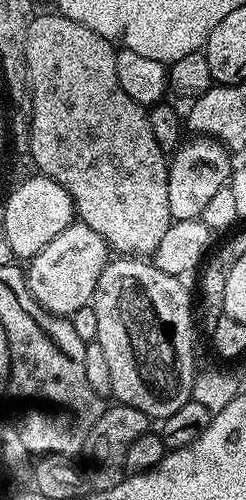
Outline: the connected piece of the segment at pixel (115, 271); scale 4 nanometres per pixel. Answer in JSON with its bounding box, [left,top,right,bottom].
[93,258,197,418]

